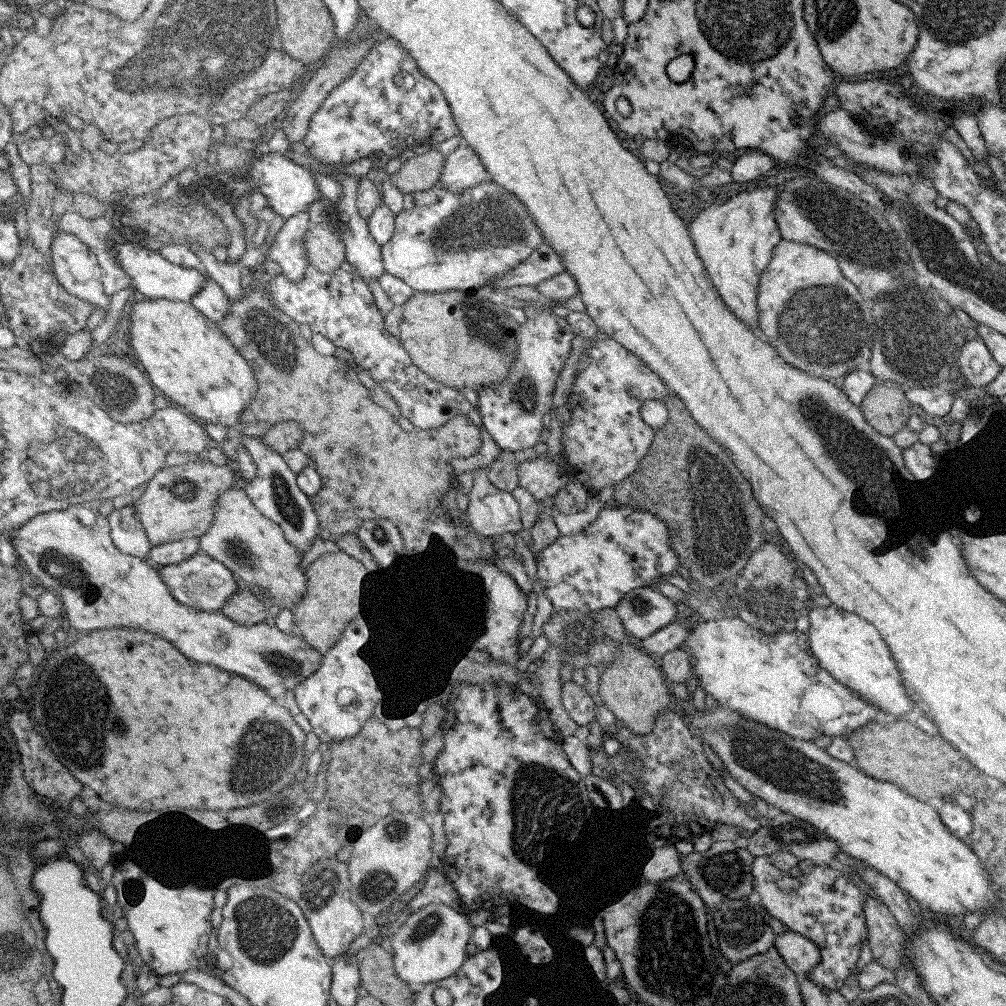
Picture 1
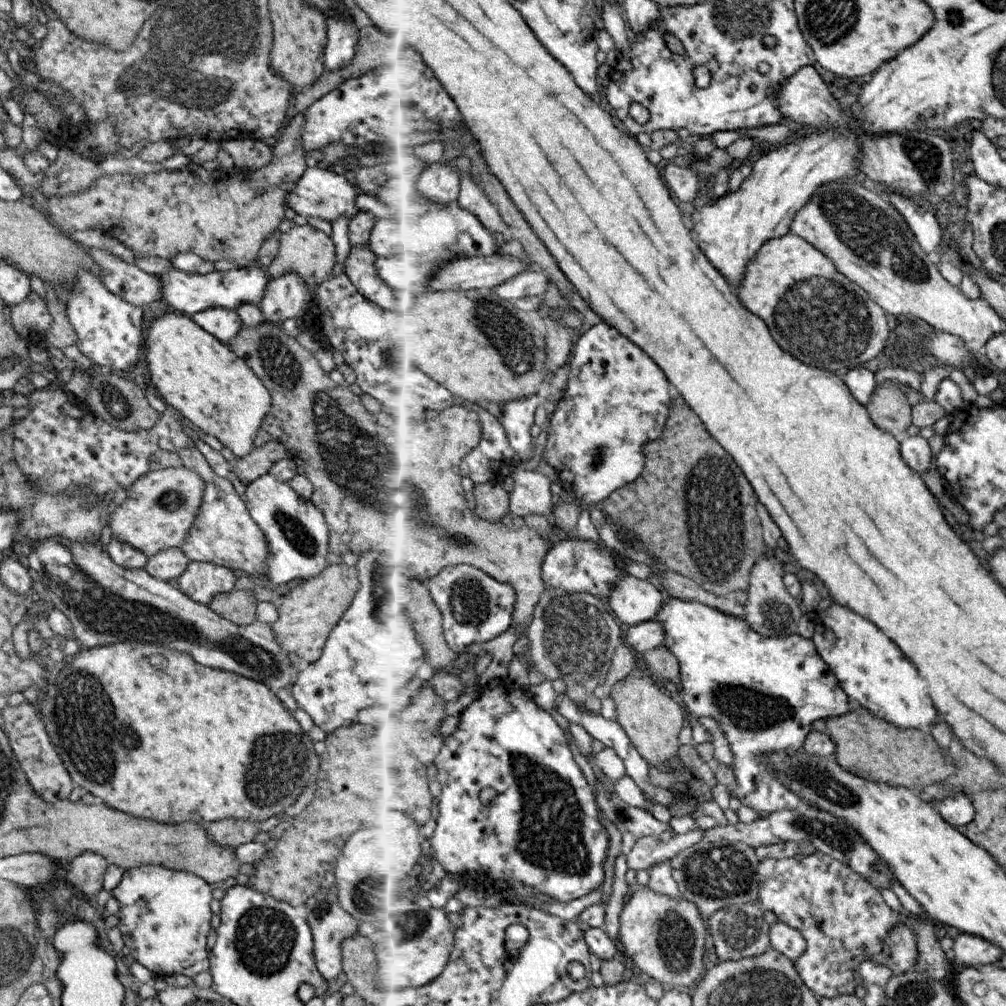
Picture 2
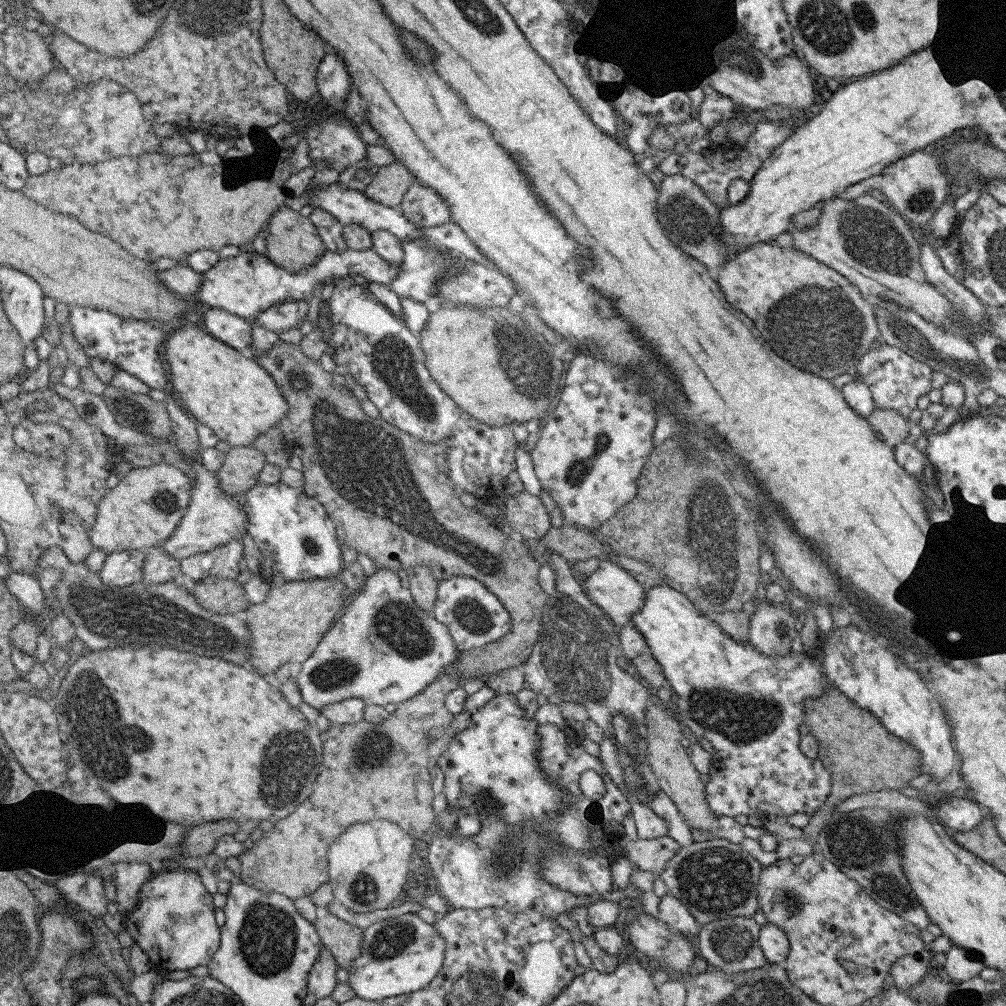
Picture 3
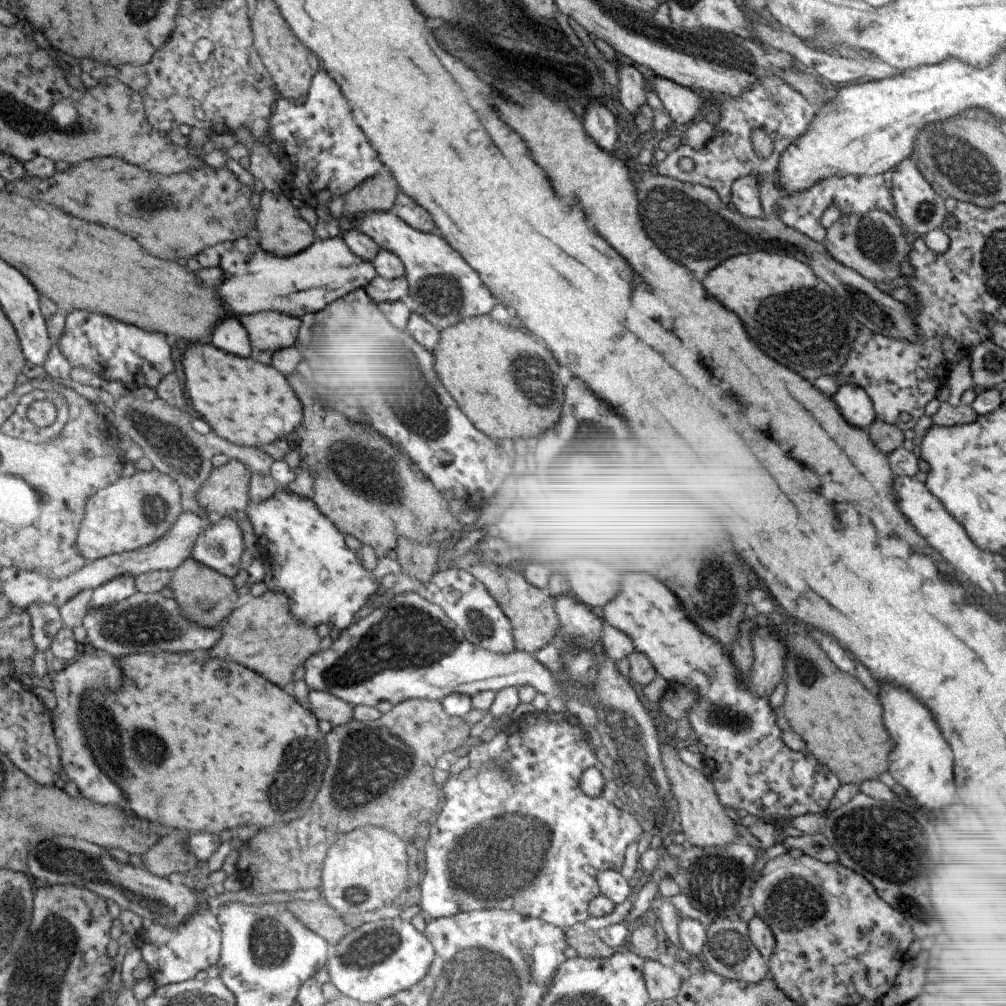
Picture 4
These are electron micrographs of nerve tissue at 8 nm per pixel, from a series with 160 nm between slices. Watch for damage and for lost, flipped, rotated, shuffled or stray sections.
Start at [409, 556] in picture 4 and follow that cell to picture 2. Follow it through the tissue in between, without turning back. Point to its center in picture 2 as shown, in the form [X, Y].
[427, 621]

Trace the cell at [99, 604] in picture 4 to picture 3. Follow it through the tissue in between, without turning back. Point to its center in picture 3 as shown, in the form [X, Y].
[124, 568]

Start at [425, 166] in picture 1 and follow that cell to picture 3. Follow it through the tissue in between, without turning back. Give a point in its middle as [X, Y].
[390, 184]

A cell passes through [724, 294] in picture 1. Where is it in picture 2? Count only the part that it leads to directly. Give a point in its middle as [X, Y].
[730, 233]

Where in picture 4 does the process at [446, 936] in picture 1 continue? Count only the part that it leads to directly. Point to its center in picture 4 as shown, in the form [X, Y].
[380, 958]

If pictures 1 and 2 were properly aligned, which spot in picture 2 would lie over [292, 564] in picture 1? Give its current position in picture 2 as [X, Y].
[292, 570]

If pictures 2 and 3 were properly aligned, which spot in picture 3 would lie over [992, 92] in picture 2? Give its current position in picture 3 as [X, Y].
[992, 98]

